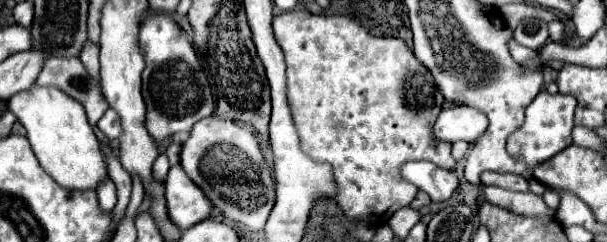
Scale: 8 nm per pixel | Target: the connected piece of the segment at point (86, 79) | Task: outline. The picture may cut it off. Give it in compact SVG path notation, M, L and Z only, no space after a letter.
M49 58L39 74L37 84L39 86L53 84L71 98L79 100L87 112L91 126L97 126L99 118L109 108L107 100L101 94L99 80L91 80L91 76L87 76L87 70L83 68L83 62L79 58L75 60Z

